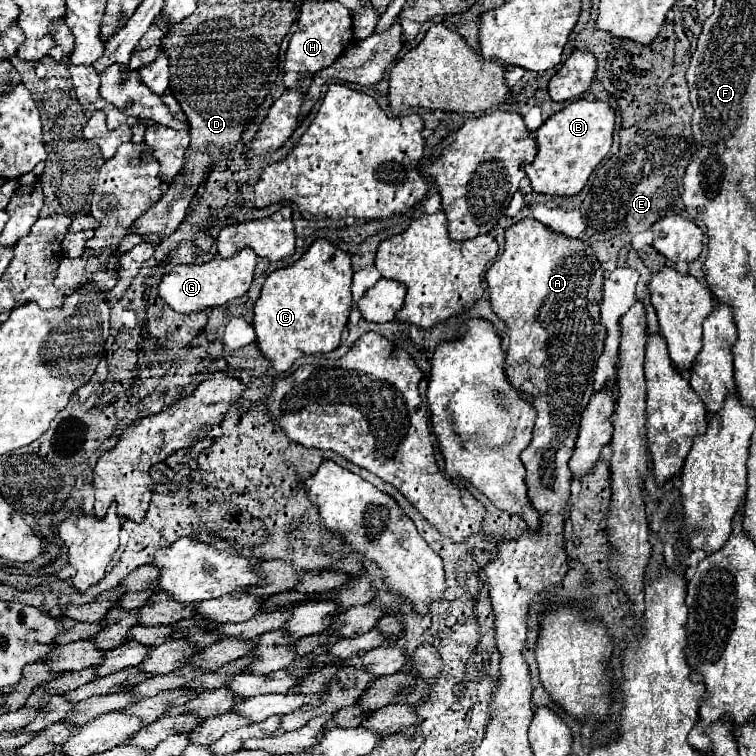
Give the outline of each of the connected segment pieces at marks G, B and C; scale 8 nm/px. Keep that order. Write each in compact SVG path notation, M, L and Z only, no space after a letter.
M242 249L230 259L214 257L210 263L204 265L178 265L170 275L166 275L160 283L160 297L178 313L190 315L206 309L220 307L232 299L242 297L252 283L254 269L256 269L258 257L252 249Z
M578 99L568 107L552 115L538 131L538 155L534 163L526 165L526 177L536 193L542 195L558 195L572 197L578 195L594 167L608 155L612 147L612 131L614 131L614 109L596 99Z
M316 241L292 267L284 267L268 275L260 299L254 307L254 331L256 331L256 343L260 347L260 353L272 363L272 367L278 373L286 373L292 363L302 355L316 355L316 353L330 353L340 347L342 331L348 323L350 309L352 309L352 265L350 257L336 249L328 241Z

